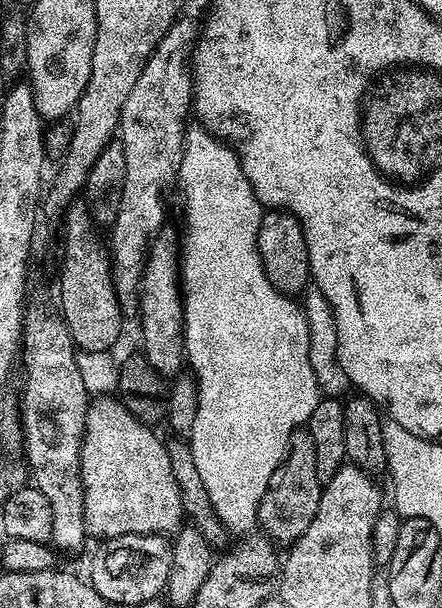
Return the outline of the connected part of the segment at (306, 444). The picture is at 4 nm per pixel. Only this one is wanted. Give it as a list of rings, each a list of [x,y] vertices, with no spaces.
[[[302,435],[298,445],[296,441],[289,446],[278,472],[270,482],[270,488],[266,490],[262,501],[258,504],[257,524],[262,524],[270,532],[271,542],[293,543],[310,526],[310,521],[318,510],[318,500],[321,499],[324,488],[318,472],[314,470],[315,467],[316,455],[312,439],[309,435]]]

